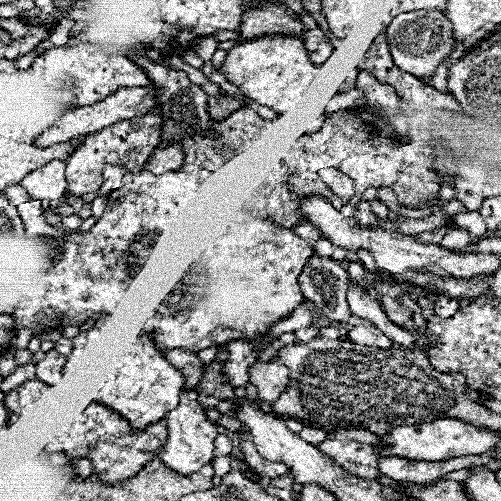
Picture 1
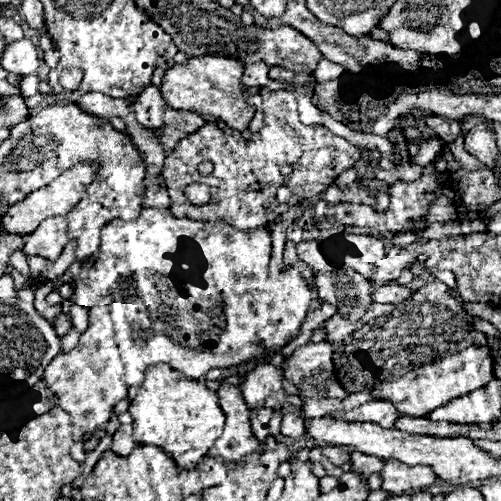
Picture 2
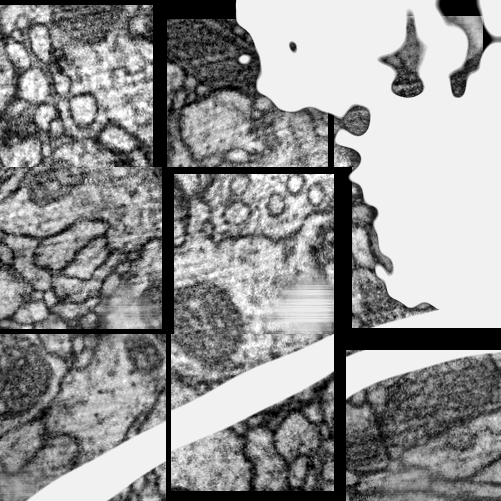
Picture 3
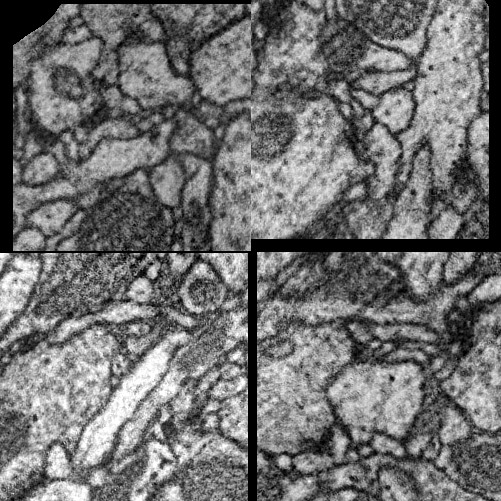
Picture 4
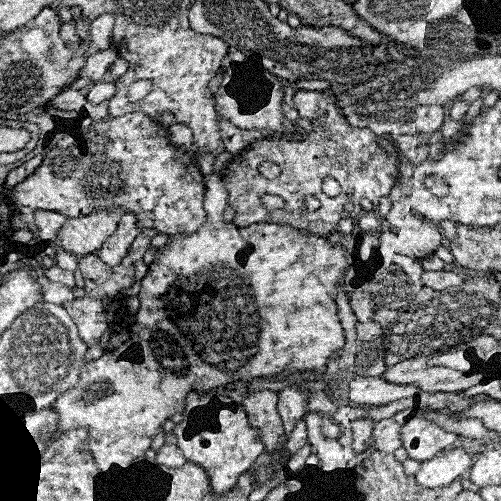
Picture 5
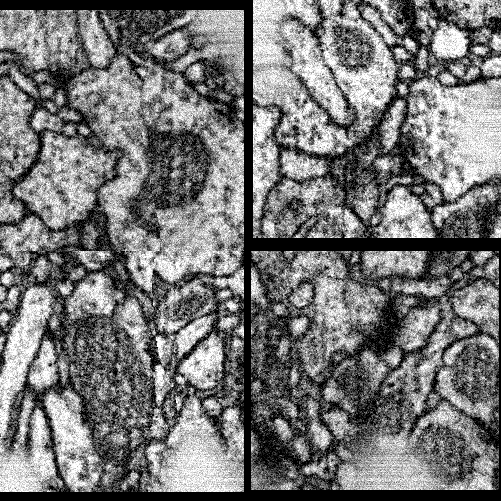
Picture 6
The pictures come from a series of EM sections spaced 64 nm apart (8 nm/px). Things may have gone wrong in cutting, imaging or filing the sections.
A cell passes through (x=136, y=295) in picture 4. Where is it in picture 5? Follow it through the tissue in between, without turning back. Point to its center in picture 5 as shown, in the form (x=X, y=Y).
(x=437, y=281)

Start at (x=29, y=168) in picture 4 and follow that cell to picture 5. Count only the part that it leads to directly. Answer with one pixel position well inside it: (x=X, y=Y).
(x=388, y=433)

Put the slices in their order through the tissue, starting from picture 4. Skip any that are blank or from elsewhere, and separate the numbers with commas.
4, 1, 6, 2, 3, 5

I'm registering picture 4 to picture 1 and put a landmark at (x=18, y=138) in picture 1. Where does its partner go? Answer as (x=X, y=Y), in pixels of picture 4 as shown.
(x=442, y=114)

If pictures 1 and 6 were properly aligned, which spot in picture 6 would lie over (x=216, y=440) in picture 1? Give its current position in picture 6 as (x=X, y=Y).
(x=26, y=252)

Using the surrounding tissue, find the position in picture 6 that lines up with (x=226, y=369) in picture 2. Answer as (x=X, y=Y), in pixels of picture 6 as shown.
(x=105, y=233)

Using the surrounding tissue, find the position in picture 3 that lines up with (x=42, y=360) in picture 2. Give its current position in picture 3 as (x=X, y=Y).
(x=52, y=386)

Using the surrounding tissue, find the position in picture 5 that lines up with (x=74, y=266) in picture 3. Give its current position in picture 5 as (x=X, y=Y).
(x=100, y=248)

